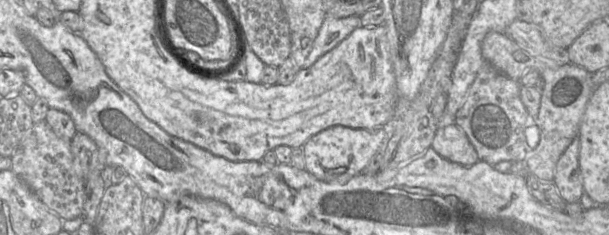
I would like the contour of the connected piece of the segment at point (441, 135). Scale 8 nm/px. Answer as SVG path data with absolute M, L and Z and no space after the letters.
M445 121L437 129L431 147L443 158L462 166L471 166L479 158L466 134L453 121Z

